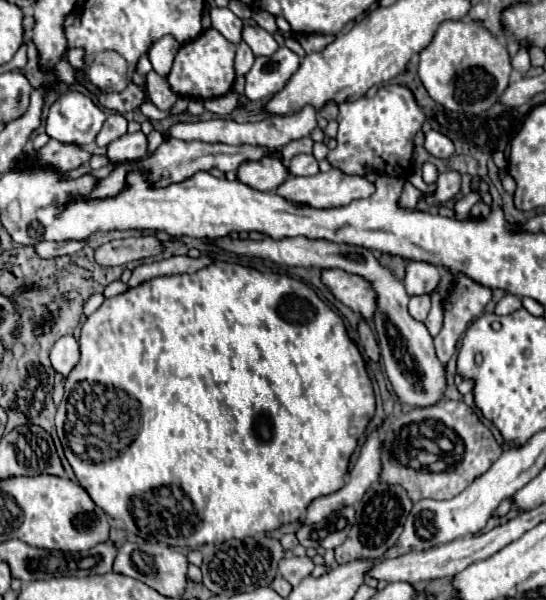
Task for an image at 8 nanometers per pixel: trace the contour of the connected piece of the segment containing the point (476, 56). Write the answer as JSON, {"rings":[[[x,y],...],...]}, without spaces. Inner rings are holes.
{"rings":[[[444,21],[432,43],[420,53],[418,75],[428,95],[452,111],[482,113],[490,109],[508,87],[512,73],[506,47],[484,27],[482,21]]]}

